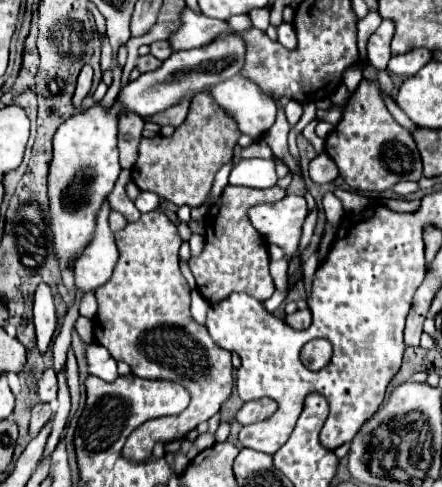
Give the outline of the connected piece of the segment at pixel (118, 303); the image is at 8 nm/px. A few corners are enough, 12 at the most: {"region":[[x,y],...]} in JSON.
{"region":[[153,210],[115,232],[95,342],[135,376],[191,392],[123,456],[179,440],[233,392],[231,352],[191,318],[177,226]]}

